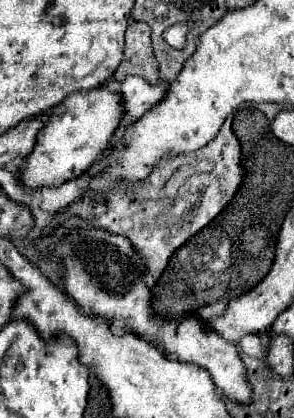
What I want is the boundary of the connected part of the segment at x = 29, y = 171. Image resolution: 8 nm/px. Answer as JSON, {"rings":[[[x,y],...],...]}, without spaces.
{"rings":[[[109,84],[67,96],[65,104],[59,104],[51,110],[49,122],[39,132],[35,150],[29,154],[27,166],[21,170],[23,184],[31,190],[39,190],[79,178],[91,164],[95,164],[95,160],[107,154],[117,128],[123,124],[123,118],[123,96],[119,92],[111,92]]]}

